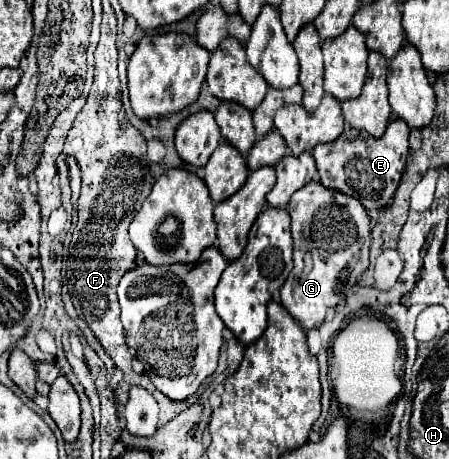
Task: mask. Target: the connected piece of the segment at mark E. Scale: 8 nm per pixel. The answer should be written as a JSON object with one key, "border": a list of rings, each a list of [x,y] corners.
{"border":[[[392,119],[382,137],[372,137],[360,133],[354,139],[346,139],[340,143],[340,137],[332,143],[320,143],[312,151],[318,169],[318,181],[324,187],[338,189],[346,195],[356,197],[366,209],[386,207],[392,199],[400,177],[404,173],[404,165],[408,159],[408,133],[410,129],[400,119]]]}

